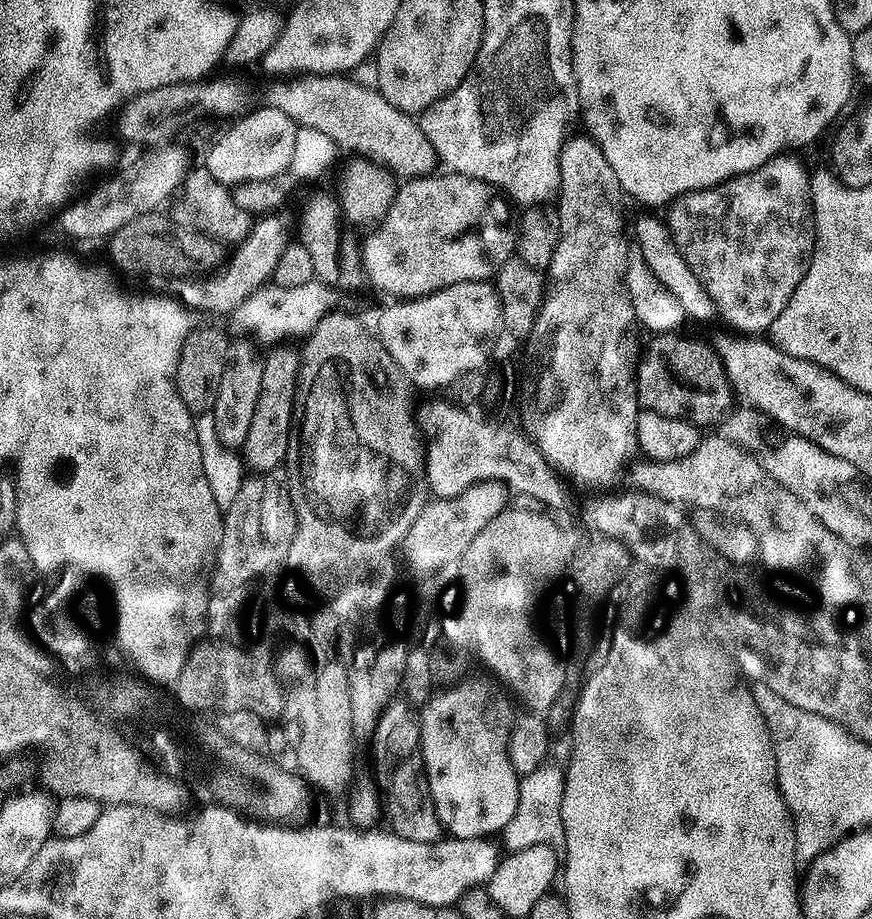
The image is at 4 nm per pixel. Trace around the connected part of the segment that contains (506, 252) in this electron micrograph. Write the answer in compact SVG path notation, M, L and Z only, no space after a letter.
M448 170L441 174L433 174L431 176L418 176L415 178L408 178L403 181L396 189L396 197L394 202L390 206L390 210L384 215L382 223L379 225L378 234L369 238L368 242L364 242L363 257L364 266L368 275L368 281L372 286L381 288L384 292L389 292L392 298L413 298L426 296L431 292L442 290L444 287L452 286L455 283L460 282L474 282L475 280L491 281L499 272L500 267L506 263L506 261L513 259L514 249L516 246L517 233L512 232L503 224L504 212L500 208L496 208L496 200L494 195L494 189L492 185L482 182L481 180L475 180L469 176L459 176L458 173Z

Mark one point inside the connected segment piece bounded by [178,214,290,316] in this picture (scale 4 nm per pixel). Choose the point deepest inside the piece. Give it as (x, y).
(225, 289)

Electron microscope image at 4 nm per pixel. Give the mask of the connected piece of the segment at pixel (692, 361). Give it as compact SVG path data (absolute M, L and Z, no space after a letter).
M656 334L651 337L648 348L643 349L636 365L636 402L645 412L666 414L666 418L689 420L691 424L705 426L704 424L719 425L733 411L732 398L734 391L720 355L715 347L704 340L695 340L692 336L681 334Z

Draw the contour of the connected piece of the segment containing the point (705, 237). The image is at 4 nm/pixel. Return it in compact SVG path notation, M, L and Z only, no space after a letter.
M795 155L775 156L758 166L758 170L738 174L712 188L688 192L667 209L666 223L682 258L706 286L706 294L710 294L719 317L742 332L764 334L771 329L774 318L786 310L790 294L802 282L814 254L816 227L812 221L810 172L792 156Z

